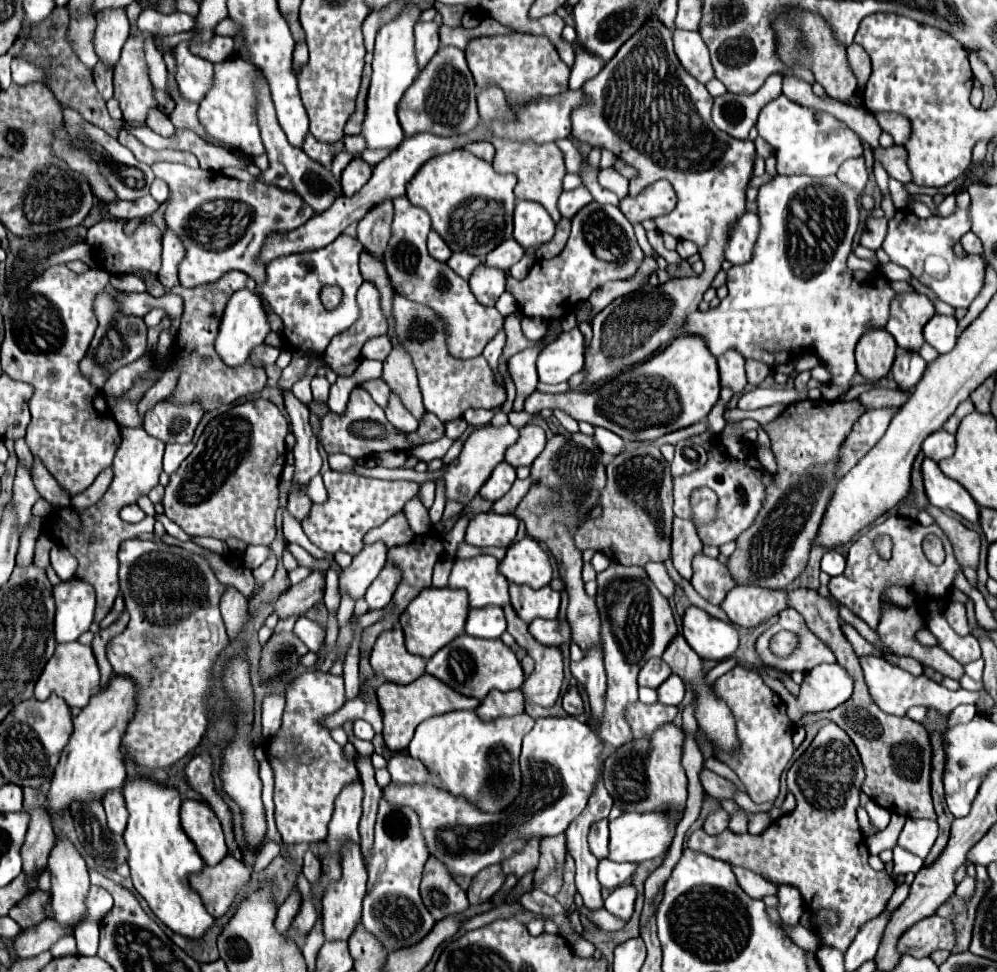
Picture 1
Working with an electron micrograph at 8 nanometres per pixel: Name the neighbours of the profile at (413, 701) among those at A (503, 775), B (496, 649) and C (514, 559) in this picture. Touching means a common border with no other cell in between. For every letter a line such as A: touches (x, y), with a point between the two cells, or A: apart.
A: touches (437, 715)
B: touches (451, 687)
C: apart

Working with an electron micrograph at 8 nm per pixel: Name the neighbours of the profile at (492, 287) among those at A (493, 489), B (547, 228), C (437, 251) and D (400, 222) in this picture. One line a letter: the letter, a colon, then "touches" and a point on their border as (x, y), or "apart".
A: apart
B: apart
C: apart
D: touches (476, 298)

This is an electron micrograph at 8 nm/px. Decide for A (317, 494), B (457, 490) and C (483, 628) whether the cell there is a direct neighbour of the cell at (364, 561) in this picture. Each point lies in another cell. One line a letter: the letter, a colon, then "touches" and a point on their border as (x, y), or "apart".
A: apart
B: apart
C: apart

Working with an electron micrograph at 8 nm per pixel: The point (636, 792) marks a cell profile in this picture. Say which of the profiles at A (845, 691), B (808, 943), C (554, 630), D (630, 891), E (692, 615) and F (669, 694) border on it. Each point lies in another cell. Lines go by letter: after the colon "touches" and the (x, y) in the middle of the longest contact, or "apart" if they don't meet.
A: apart
B: apart
C: apart
D: apart
E: apart
F: apart

